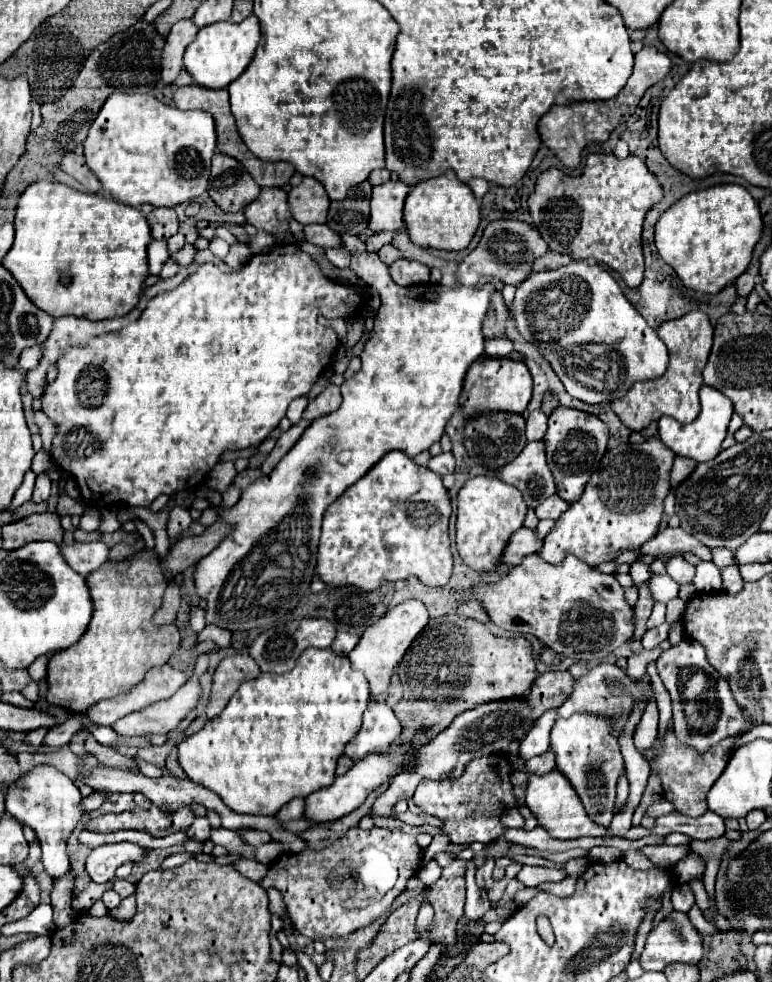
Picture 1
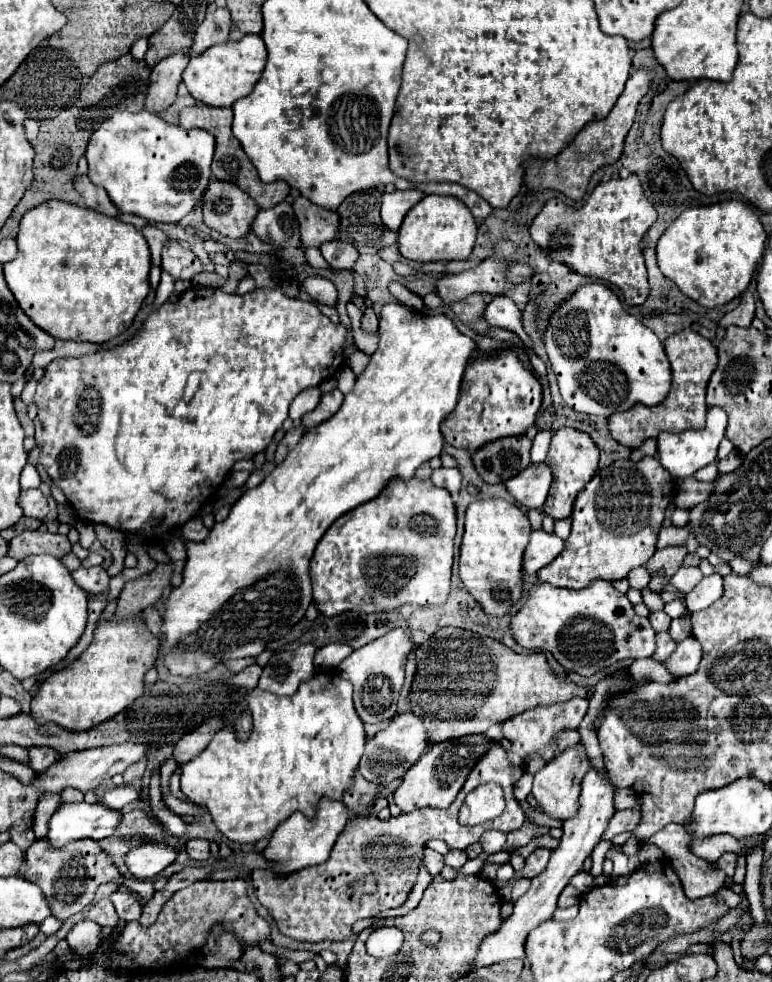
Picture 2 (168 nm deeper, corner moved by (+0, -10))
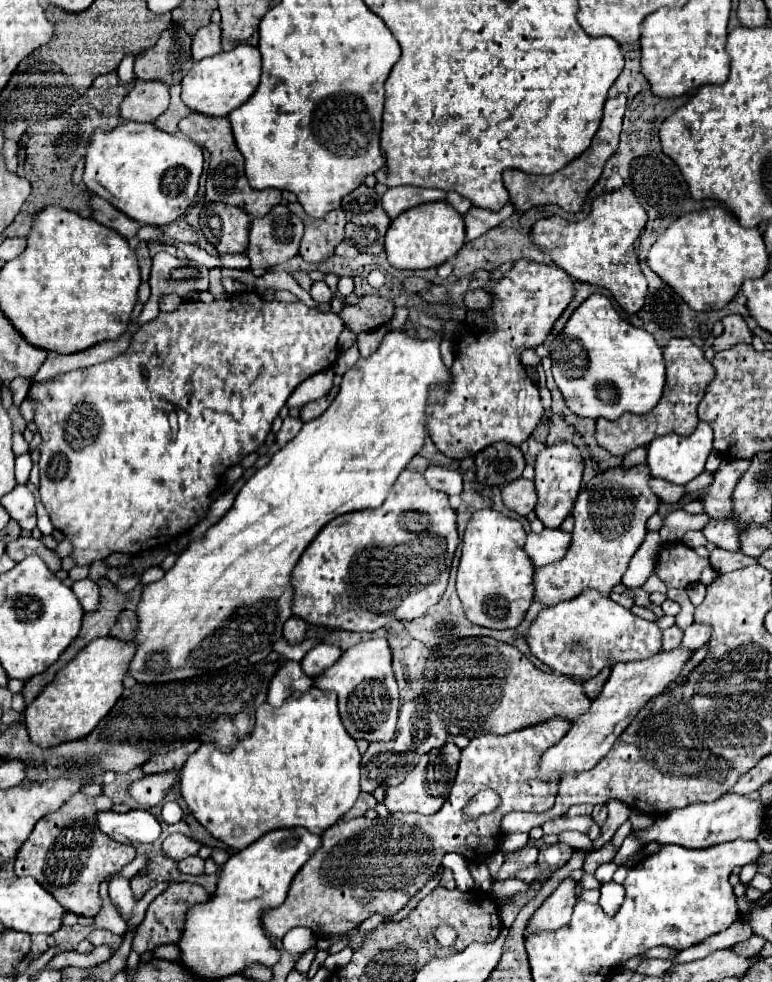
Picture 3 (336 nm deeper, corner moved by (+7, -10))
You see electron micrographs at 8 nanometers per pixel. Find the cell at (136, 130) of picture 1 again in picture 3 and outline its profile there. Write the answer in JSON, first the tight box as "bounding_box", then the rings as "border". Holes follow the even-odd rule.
{"bounding_box":[83,121,203,227],"border":[[[123,121],[113,129],[105,129],[105,131],[95,129],[95,133],[91,133],[85,155],[83,183],[87,185],[89,191],[107,199],[115,209],[123,211],[131,219],[159,227],[173,223],[177,217],[185,213],[185,209],[191,205],[197,193],[201,171],[203,171],[203,151],[183,133],[165,133],[157,129],[153,123]]]}

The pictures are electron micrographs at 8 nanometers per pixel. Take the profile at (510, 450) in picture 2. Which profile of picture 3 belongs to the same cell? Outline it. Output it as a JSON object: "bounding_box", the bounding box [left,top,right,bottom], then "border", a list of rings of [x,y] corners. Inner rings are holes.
{"bounding_box":[475,441,525,485],"border":[[[499,441],[475,455],[477,479],[485,485],[505,485],[521,477],[525,469],[525,457],[517,445]]]}

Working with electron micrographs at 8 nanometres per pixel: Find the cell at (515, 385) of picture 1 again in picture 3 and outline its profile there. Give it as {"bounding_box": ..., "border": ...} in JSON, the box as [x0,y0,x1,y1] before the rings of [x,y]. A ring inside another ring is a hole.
{"bounding_box":[427,259,573,459],"border":[[[519,259],[513,269],[497,283],[493,291],[493,309],[485,311],[495,321],[493,331],[477,331],[473,327],[465,327],[461,335],[455,339],[459,341],[455,349],[455,361],[451,365],[451,391],[435,391],[431,395],[431,407],[427,411],[427,429],[437,445],[437,449],[449,457],[449,459],[461,459],[463,457],[473,457],[491,443],[497,441],[507,441],[521,445],[527,441],[537,427],[541,415],[543,415],[543,405],[539,399],[539,389],[531,379],[525,375],[525,367],[519,361],[519,353],[529,347],[541,345],[553,323],[559,319],[559,315],[565,311],[573,297],[573,279],[561,271],[557,265],[539,265],[527,259]]]}

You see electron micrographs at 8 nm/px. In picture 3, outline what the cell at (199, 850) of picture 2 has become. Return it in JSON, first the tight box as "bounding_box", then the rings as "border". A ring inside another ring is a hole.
{"bounding_box":[179,855,205,875],"border":[[[191,855],[191,857],[185,857],[183,861],[179,861],[179,871],[191,873],[191,875],[201,875],[203,865],[205,865],[205,861],[199,855]]]}

